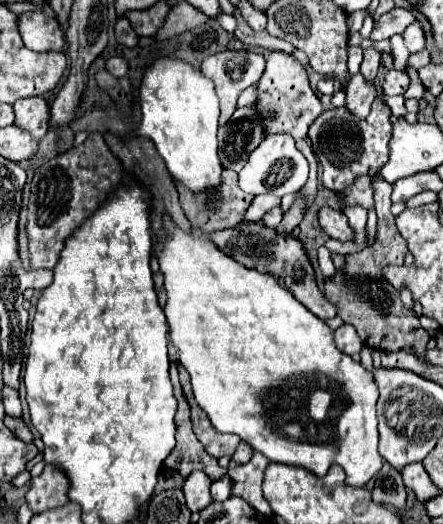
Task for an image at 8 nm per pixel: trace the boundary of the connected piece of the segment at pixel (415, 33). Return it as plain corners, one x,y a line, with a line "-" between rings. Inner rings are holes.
417,22
411,24
411,26
403,32
403,40
405,40
405,46
407,46
407,50
409,50
411,54
415,54
415,52
419,52
419,50
425,48
425,36
423,36
423,30
421,30
421,26
419,26

